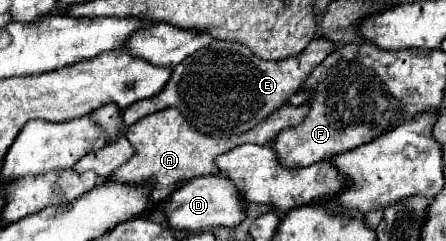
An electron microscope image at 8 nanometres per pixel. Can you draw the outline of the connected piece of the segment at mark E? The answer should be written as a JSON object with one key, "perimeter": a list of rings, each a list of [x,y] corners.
{"perimeter":[[[313,39],[299,55],[291,55],[287,59],[281,61],[265,61],[255,57],[247,45],[243,43],[229,43],[229,41],[213,41],[209,47],[203,47],[203,53],[197,51],[195,55],[187,57],[183,63],[173,67],[173,75],[169,77],[167,85],[153,97],[149,99],[141,99],[137,103],[133,103],[131,107],[127,107],[123,111],[123,121],[125,125],[133,125],[139,119],[157,113],[161,109],[167,107],[175,107],[185,119],[187,123],[191,123],[191,127],[195,127],[199,133],[203,135],[213,135],[213,137],[231,137],[231,135],[241,135],[253,127],[257,127],[261,121],[265,121],[271,113],[275,113],[275,109],[279,109],[281,105],[285,105],[289,101],[291,95],[295,95],[299,91],[299,87],[303,85],[303,81],[307,79],[307,75],[335,49],[333,43],[325,41],[325,39]]]}

